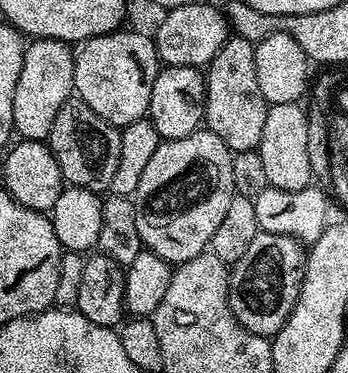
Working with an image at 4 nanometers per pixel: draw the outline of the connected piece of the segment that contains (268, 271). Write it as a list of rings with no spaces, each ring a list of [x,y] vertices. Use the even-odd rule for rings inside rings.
[[[260,231],[254,238],[254,242],[250,242],[250,250],[246,250],[246,254],[242,254],[242,258],[238,258],[238,262],[231,265],[230,268],[228,301],[232,307],[232,313],[236,315],[236,321],[246,330],[259,336],[269,338],[275,336],[276,331],[290,318],[290,314],[298,302],[305,263],[306,248],[300,241],[282,234]]]

